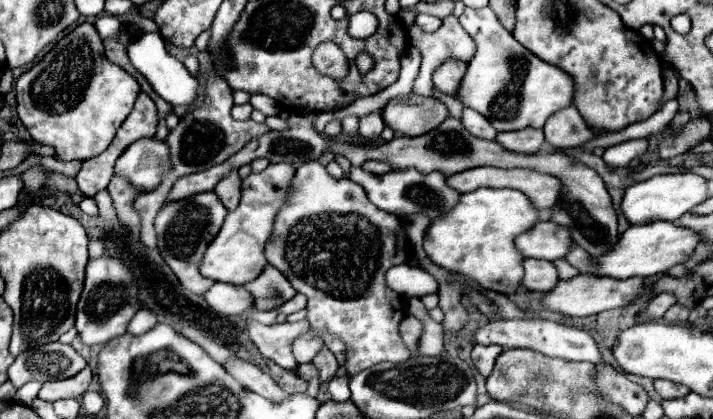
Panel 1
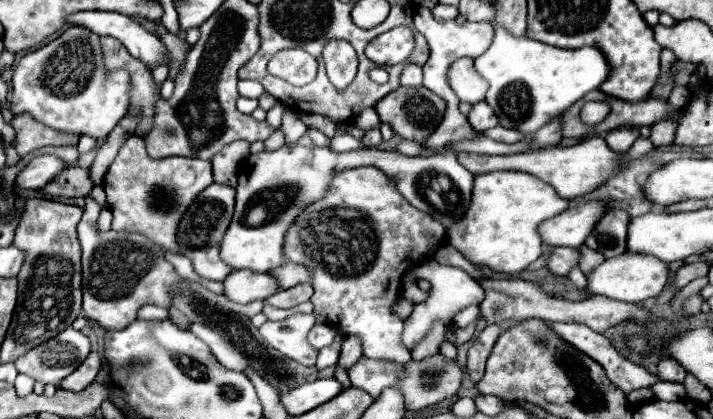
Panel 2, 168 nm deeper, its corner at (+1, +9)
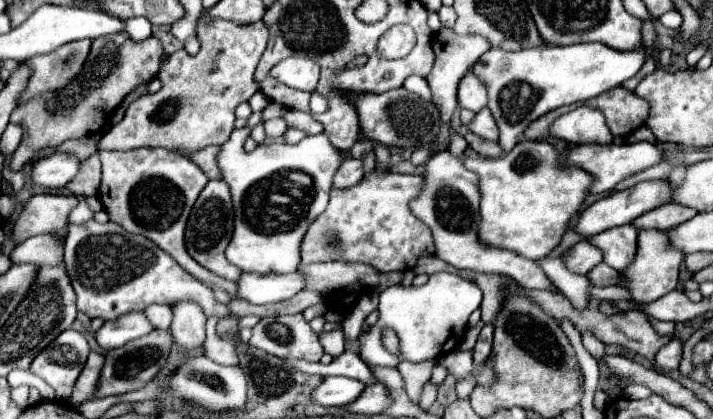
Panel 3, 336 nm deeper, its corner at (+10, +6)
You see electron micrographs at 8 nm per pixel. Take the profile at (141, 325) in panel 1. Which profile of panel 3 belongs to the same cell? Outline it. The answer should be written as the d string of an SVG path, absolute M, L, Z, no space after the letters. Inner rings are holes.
M154 304L154 306L148 306L144 310L144 314L148 316L148 320L152 322L154 328L170 328L170 322L172 322L172 308L170 306Z

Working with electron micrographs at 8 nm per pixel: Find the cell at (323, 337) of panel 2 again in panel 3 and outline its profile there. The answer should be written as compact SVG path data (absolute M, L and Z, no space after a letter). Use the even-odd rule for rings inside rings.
M342 328L332 330L332 332L322 332L320 334L320 342L324 346L324 352L328 352L334 358L340 356L346 350L346 336L344 336Z

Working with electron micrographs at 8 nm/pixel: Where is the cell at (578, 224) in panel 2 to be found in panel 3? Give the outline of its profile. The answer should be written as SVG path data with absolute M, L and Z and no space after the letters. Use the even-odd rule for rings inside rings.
M648 180L648 182L640 182L628 190L622 192L614 192L598 202L594 202L592 206L588 206L582 214L578 214L572 224L570 230L576 230L584 236L594 236L604 232L606 228L614 228L614 226L622 226L622 224L630 224L634 218L638 218L640 214L646 214L646 210L654 210L666 202L672 200L672 182L670 180Z

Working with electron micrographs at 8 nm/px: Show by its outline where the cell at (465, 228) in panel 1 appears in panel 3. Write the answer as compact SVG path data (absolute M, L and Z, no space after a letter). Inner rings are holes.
M522 140L518 142L510 154L500 156L496 160L482 160L468 156L464 166L480 176L480 240L490 246L500 246L518 252L530 260L538 260L548 256L566 234L570 220L580 212L584 198L588 196L588 188L592 186L594 178L586 170L562 166L558 150L546 140Z

